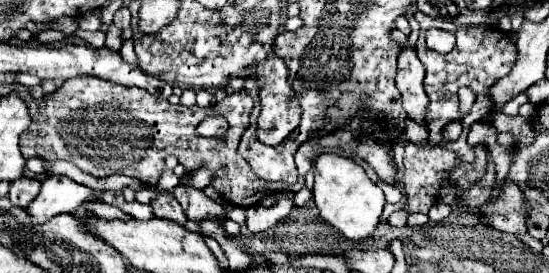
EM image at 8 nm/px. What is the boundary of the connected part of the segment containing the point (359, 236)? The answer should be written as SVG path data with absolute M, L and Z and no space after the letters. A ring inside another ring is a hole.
M321 154L315 162L313 200L319 208L321 218L341 230L349 240L363 240L373 236L385 206L381 188L367 178L363 168L349 158L339 158L333 154Z

